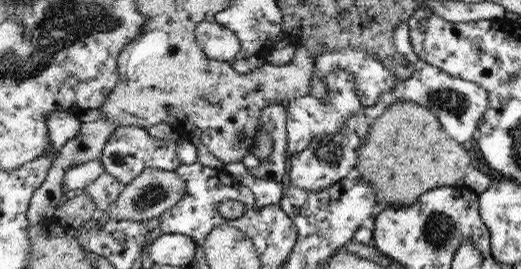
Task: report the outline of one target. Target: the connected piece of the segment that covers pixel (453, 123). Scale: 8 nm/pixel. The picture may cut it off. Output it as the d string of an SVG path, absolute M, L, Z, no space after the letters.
M425 63L425 67L421 67L419 71L415 70L409 79L399 80L390 93L387 93L387 107L399 100L409 100L435 112L441 123L445 123L445 131L449 131L449 135L453 135L453 139L457 139L459 143L471 139L490 106L490 97L484 87L471 80L449 75L429 63Z

